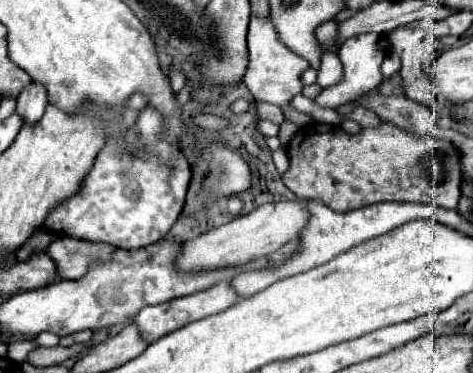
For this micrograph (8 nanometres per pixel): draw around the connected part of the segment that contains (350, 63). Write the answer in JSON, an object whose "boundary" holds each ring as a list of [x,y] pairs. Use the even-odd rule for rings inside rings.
{"boundary":[[[359,34],[355,38],[349,38],[347,42],[343,42],[343,46],[339,48],[337,52],[341,64],[343,64],[343,80],[325,88],[317,98],[315,102],[319,106],[325,106],[325,108],[337,108],[341,104],[347,104],[347,102],[353,102],[357,98],[361,98],[363,94],[375,90],[381,80],[383,80],[383,74],[379,72],[381,70],[381,62],[385,60],[387,56],[387,46],[385,46],[385,36],[381,34]]]}

